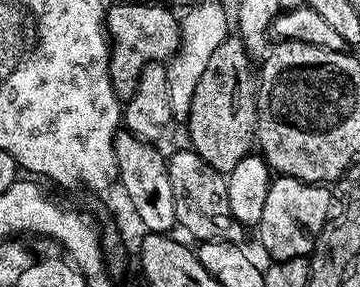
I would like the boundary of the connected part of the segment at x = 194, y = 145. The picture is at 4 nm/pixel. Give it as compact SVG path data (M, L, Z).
M230 34L209 59L192 96L190 117L184 124L190 131L189 147L200 154L208 166L223 174L230 173L240 158L251 155L256 144L258 93L253 79L238 77L238 68L245 64L248 64L246 47L239 36Z

